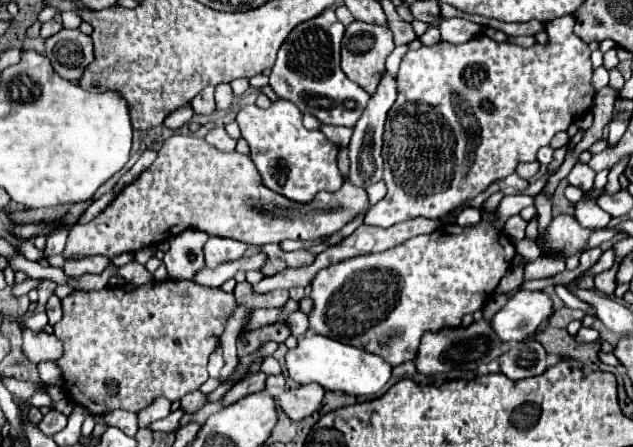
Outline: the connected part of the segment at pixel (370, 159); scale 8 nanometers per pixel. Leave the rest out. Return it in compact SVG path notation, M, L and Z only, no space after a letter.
M385 73L383 81L379 83L379 89L371 95L367 109L363 111L363 117L357 121L357 125L353 127L355 133L351 137L349 143L349 159L351 159L351 169L349 169L349 183L355 187L371 187L373 183L383 179L383 157L381 157L381 137L383 137L383 125L385 125L385 117L387 111L391 109L391 105L397 99L397 89L395 89L395 77Z

